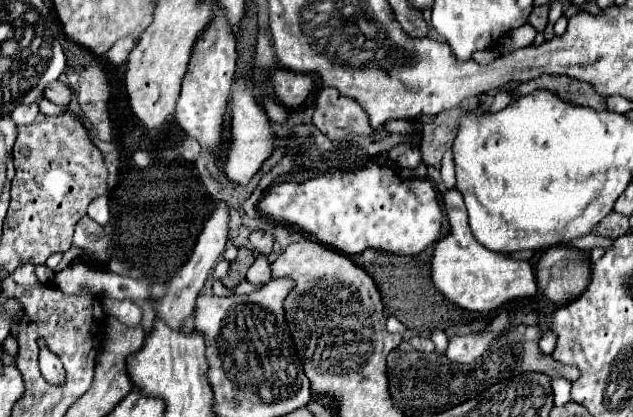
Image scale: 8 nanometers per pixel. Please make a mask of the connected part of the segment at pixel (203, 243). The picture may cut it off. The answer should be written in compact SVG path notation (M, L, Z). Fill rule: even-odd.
M217 200L219 208L213 210L211 214L211 220L209 224L203 228L203 232L199 234L197 238L197 244L195 244L195 250L193 250L193 256L187 260L187 264L171 278L171 282L167 284L167 296L163 296L157 304L157 314L161 316L161 320L165 320L171 328L179 328L185 318L193 312L195 308L195 298L199 294L199 290L203 288L211 268L215 266L215 262L221 258L225 246L227 246L227 240L229 240L229 222L231 222L231 208L227 206L225 200Z

